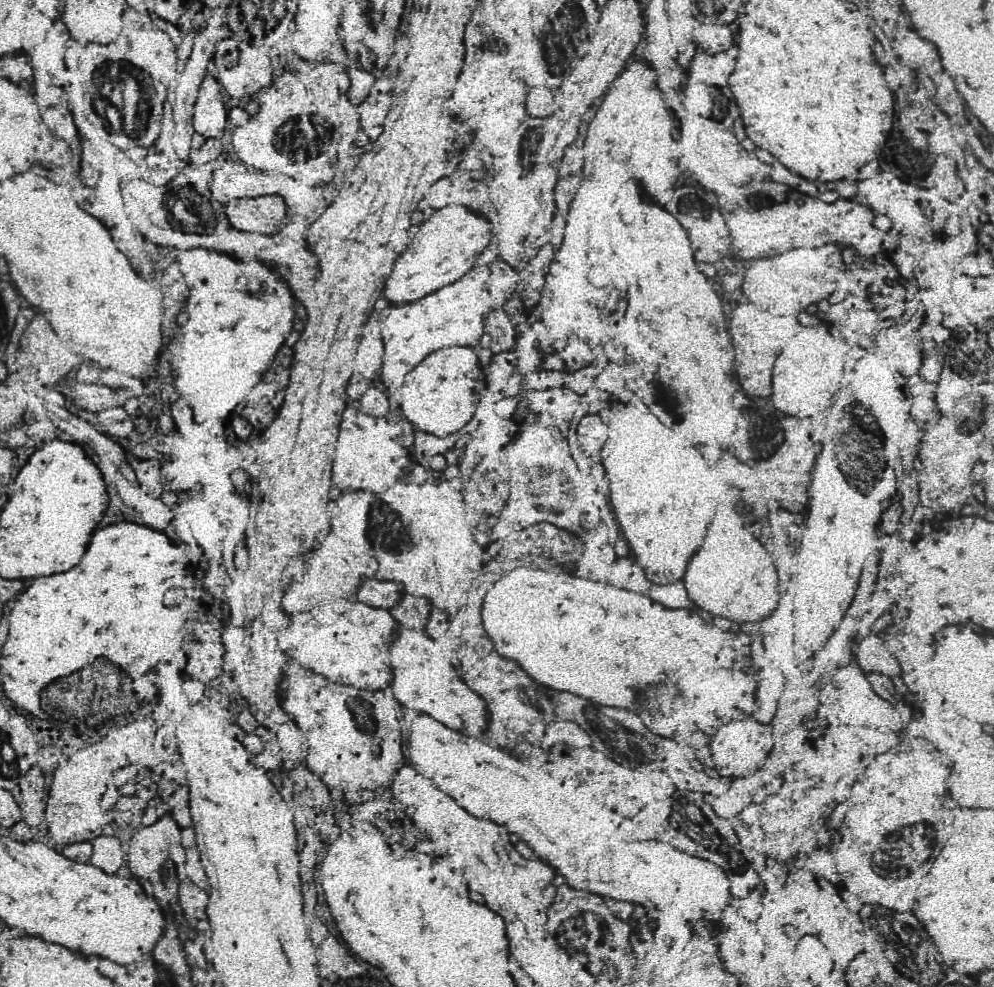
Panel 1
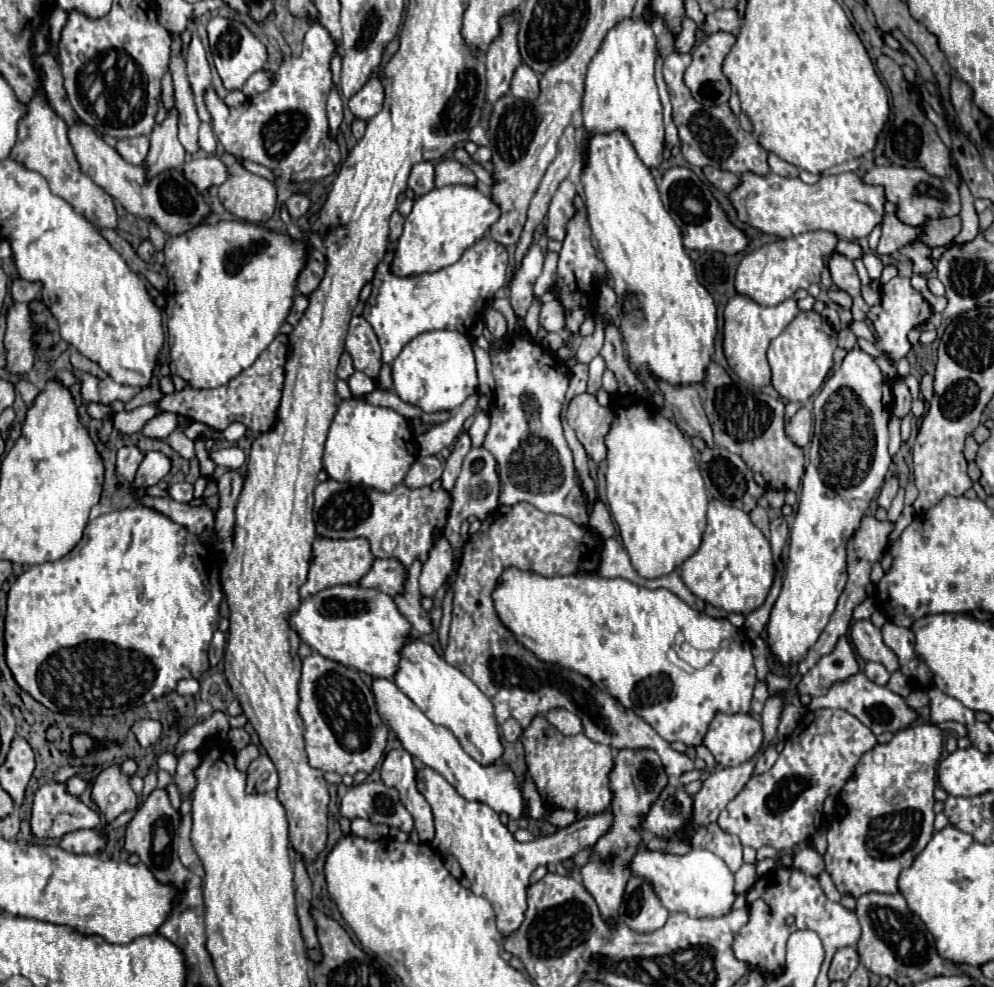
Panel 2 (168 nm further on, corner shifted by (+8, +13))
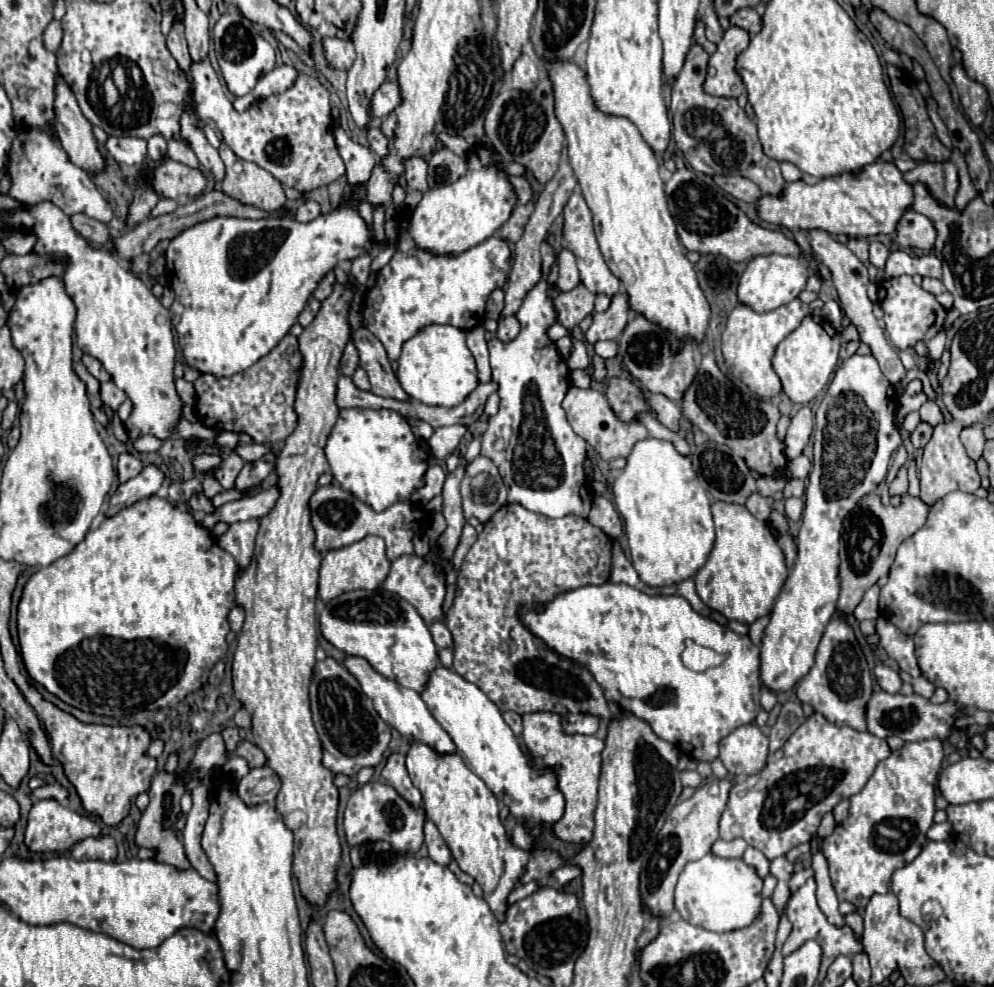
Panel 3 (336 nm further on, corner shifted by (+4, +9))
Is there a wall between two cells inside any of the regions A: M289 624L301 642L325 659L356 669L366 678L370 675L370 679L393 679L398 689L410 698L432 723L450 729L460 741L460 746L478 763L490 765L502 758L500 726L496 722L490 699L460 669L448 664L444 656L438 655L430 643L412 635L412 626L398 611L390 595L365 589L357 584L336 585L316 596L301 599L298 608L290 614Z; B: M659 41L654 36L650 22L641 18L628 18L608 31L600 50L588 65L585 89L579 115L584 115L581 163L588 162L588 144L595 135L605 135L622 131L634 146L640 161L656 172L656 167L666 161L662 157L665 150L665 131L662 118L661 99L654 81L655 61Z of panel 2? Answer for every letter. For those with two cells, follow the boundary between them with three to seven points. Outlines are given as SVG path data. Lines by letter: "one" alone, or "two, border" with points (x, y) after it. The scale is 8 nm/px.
A: two, border (411, 634), (398, 651), (397, 668), (394, 671), (393, 678)
B: one

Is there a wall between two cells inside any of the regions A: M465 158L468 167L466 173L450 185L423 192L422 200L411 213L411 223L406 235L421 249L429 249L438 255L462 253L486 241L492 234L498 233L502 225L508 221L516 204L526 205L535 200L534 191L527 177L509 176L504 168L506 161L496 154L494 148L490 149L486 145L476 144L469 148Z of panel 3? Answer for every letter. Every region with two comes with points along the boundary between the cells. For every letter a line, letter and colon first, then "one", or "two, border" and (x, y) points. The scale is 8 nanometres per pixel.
A: two, border (509, 176), (515, 190), (519, 203)

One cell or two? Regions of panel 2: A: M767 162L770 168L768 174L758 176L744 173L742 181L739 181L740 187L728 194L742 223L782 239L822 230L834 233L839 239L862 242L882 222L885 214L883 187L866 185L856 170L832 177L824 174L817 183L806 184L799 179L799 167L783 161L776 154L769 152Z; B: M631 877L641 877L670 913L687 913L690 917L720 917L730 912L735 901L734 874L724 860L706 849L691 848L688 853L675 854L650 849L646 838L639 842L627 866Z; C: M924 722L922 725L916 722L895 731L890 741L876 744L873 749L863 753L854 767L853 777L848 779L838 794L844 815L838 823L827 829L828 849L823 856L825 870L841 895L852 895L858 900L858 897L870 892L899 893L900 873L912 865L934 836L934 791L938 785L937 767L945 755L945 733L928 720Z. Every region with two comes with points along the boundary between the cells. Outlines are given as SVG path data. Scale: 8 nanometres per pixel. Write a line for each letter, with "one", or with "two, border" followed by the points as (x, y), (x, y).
A: two, border (770, 172), (775, 172), (781, 176), (798, 177)
B: one
C: one

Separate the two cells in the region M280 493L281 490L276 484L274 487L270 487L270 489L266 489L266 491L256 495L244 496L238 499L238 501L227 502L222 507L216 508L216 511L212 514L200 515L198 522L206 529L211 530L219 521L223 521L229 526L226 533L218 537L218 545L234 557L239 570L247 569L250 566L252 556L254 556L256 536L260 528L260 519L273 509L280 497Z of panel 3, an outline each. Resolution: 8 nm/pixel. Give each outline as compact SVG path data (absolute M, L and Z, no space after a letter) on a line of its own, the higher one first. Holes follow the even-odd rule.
M276 484L256 495L244 496L238 501L227 502L222 507L216 508L212 514L200 515L198 522L211 530L219 521L223 521L229 526L231 523L249 521L249 519L260 520L276 505L280 493L281 490Z
M259 519L231 523L226 533L217 539L218 545L234 557L239 570L247 569L252 562L259 528Z

